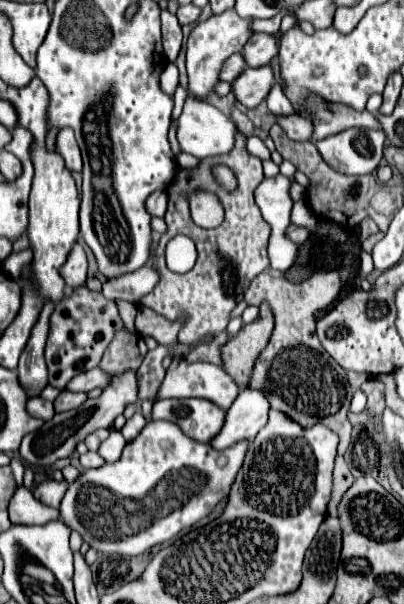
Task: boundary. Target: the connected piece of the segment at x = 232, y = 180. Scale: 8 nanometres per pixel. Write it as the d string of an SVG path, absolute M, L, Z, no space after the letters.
M216 167L214 173L218 175L218 181L220 181L226 189L234 189L234 187L236 187L236 177L234 177L234 173L232 173L230 169L226 169L226 167Z

